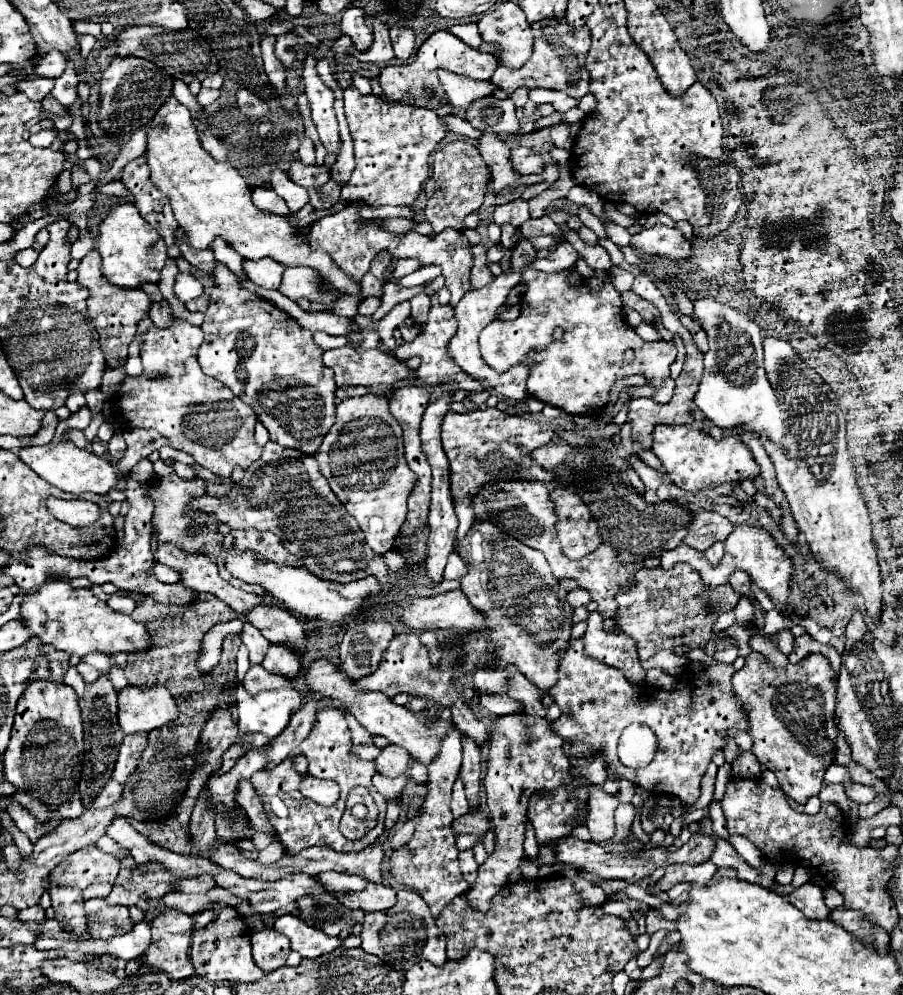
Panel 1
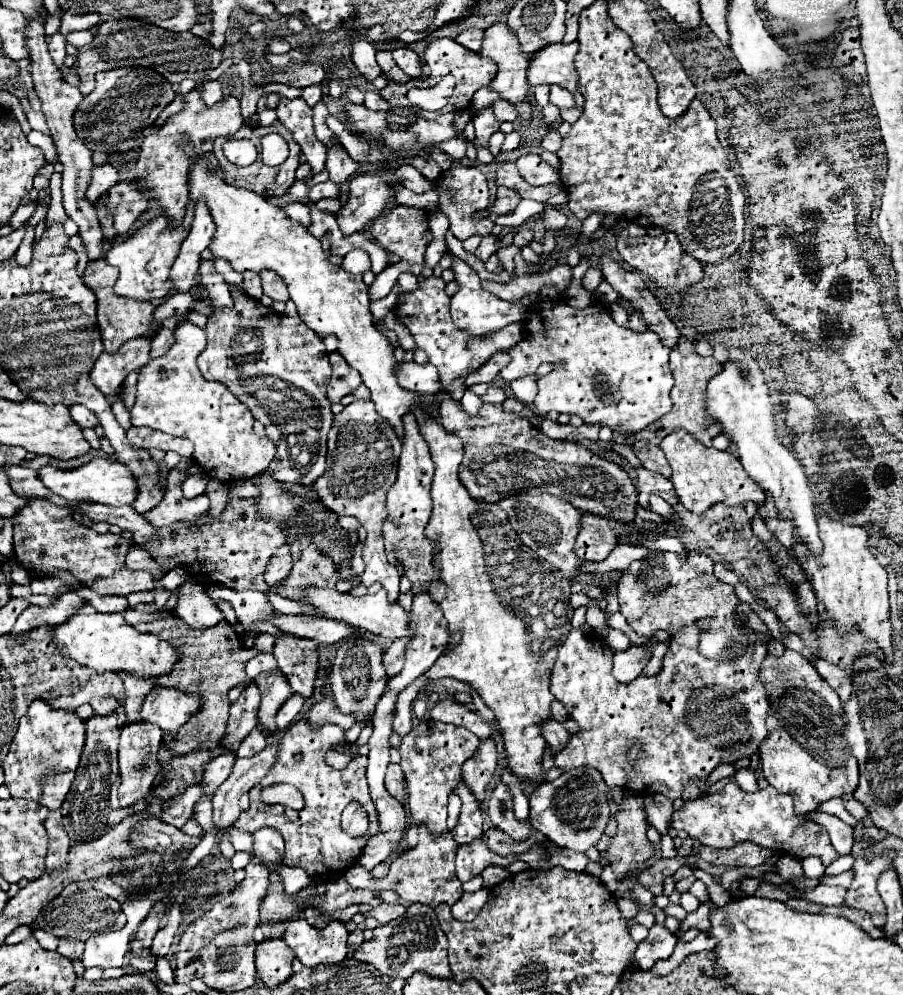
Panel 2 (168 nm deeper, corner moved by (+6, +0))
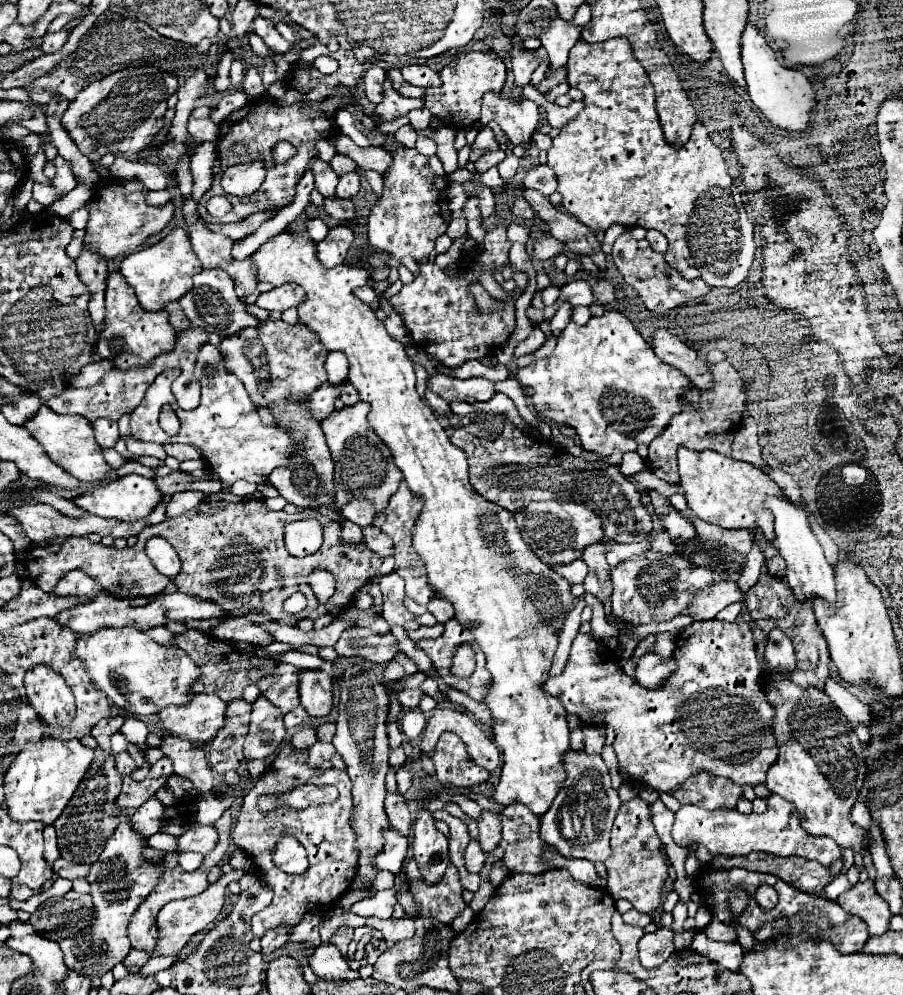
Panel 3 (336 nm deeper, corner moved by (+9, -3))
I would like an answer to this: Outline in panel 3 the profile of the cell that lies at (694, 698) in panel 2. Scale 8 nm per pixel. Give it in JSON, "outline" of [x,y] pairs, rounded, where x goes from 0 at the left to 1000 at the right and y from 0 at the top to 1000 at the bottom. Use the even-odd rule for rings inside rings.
{"outline":[[[822,616],[811,626],[771,624],[753,636],[744,660],[749,664],[749,674],[729,692],[713,692],[687,672],[682,656],[673,648],[660,644],[656,638],[640,636],[625,674],[616,680],[607,680],[602,694],[618,701],[629,717],[658,729],[678,731],[682,737],[678,751],[684,759],[687,775],[700,781],[707,789],[722,791],[731,797],[744,797],[762,781],[775,775],[806,781],[817,789],[835,791],[846,787],[848,773],[859,765],[862,753],[855,737],[857,713],[842,690],[842,666],[831,626]]]}

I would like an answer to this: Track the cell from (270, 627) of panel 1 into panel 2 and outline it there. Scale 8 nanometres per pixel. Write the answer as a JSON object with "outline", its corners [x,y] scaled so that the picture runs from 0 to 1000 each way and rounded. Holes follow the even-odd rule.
{"outline":[[[313,637],[307,641],[302,657],[324,695],[336,702],[344,702],[349,693],[353,665],[351,645]]]}

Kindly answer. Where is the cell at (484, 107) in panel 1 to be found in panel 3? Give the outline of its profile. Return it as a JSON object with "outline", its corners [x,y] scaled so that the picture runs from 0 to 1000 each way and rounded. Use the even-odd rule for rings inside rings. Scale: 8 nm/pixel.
{"outline":[[[534,128],[529,132],[527,142],[520,146],[520,162],[529,162],[534,156],[538,156],[543,152],[551,152],[551,150],[554,150],[554,146],[551,146],[551,140],[545,134],[545,130],[543,128]]]}

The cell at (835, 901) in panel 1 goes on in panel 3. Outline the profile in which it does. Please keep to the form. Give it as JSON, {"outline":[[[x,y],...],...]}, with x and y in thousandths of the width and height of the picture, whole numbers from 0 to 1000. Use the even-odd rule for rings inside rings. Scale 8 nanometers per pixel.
{"outline":[[[928,877],[919,887],[917,887],[917,891],[910,895],[913,897],[913,902],[915,904],[928,904],[932,897],[937,897],[939,893],[941,893],[944,889],[939,887],[939,881],[937,881],[937,877]]]}

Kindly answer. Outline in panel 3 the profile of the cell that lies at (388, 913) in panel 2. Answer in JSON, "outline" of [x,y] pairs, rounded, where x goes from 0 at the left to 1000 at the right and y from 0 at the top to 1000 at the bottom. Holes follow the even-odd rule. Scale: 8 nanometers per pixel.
{"outline":[[[417,922],[405,923],[406,930],[421,935],[429,948],[429,953],[436,950],[436,946],[454,944],[458,938],[458,924],[445,922],[445,924],[420,924]]]}

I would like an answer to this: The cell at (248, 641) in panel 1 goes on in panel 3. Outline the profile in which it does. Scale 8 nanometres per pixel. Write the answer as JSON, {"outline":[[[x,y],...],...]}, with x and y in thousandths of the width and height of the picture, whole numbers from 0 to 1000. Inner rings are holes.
{"outline":[[[306,666],[303,676],[297,680],[288,680],[283,684],[286,692],[303,707],[310,711],[312,717],[319,717],[319,713],[326,713],[330,705],[330,670],[317,668],[317,666]]]}

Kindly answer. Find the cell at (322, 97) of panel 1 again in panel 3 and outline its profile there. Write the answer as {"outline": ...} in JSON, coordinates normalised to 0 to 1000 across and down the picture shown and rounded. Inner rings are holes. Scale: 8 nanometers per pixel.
{"outline":[[[394,172],[381,174],[374,178],[372,198],[390,198],[396,194],[396,190],[399,190],[399,176]]]}

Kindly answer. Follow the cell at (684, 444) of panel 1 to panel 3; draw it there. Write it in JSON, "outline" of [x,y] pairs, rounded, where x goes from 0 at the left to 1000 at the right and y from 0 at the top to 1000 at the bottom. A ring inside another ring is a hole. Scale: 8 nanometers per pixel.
{"outline":[[[751,449],[751,475],[760,506],[771,520],[802,532],[842,530],[850,544],[857,542],[855,514],[846,510],[846,499],[864,495],[864,489],[853,483],[846,473],[831,465],[802,459],[793,453],[764,453],[760,449]]]}

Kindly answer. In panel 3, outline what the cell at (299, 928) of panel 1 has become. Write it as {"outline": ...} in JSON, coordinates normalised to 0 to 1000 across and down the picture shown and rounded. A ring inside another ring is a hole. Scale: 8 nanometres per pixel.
{"outline":[[[354,948],[352,952],[343,954],[339,958],[339,966],[350,978],[350,982],[357,984],[394,984],[399,982],[394,976],[390,976],[379,962],[377,954],[370,948]]]}

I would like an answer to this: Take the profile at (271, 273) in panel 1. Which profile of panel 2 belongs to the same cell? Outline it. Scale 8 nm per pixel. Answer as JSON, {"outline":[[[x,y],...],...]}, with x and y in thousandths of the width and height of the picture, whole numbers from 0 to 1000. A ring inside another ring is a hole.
{"outline":[[[298,271],[289,273],[289,283],[291,283],[291,295],[298,297],[300,302],[311,302],[311,304],[320,302],[318,287],[305,273],[298,273]]]}

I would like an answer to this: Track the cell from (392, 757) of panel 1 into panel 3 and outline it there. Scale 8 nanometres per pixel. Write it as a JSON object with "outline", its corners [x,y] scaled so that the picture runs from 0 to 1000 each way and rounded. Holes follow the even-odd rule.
{"outline":[[[430,795],[425,811],[427,811],[427,819],[430,819],[432,829],[452,841],[454,829],[456,829],[456,815],[454,815],[452,805],[441,795],[436,795],[436,797]]]}

